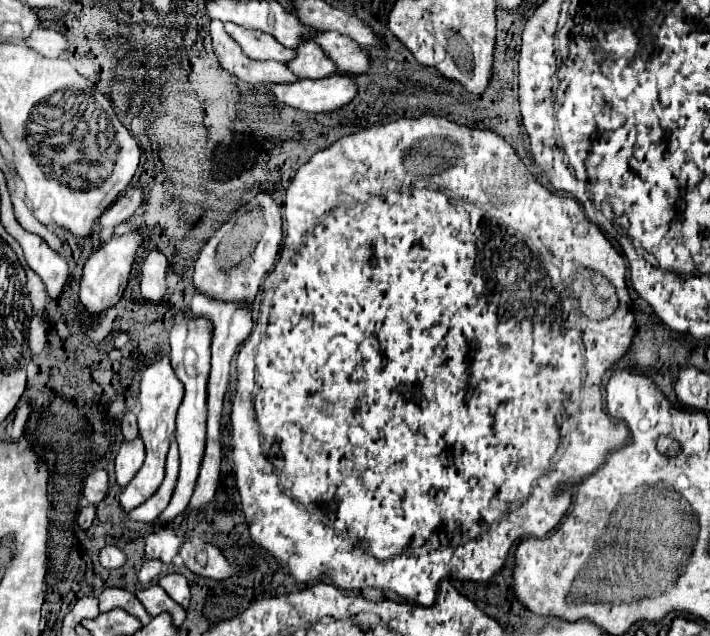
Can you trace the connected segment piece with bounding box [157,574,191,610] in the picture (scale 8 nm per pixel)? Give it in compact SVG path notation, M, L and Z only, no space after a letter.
M167 574L167 576L161 576L159 582L157 582L177 604L181 604L185 610L189 606L189 584L187 580L181 576L181 574Z

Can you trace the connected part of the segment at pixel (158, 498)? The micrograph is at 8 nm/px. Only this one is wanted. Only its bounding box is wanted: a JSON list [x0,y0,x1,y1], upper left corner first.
[129,444,179,522]

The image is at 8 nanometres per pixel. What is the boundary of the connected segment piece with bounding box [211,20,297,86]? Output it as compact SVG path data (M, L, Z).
M219 20L211 22L211 38L213 38L213 48L215 56L219 58L221 66L237 76L243 82L251 84L289 84L295 82L297 76L287 68L287 64L281 62L253 62L249 60L237 44L229 38L227 32L223 32L223 24Z

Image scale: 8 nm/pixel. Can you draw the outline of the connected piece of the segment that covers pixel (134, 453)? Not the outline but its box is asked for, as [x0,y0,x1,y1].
[115,436,145,488]

